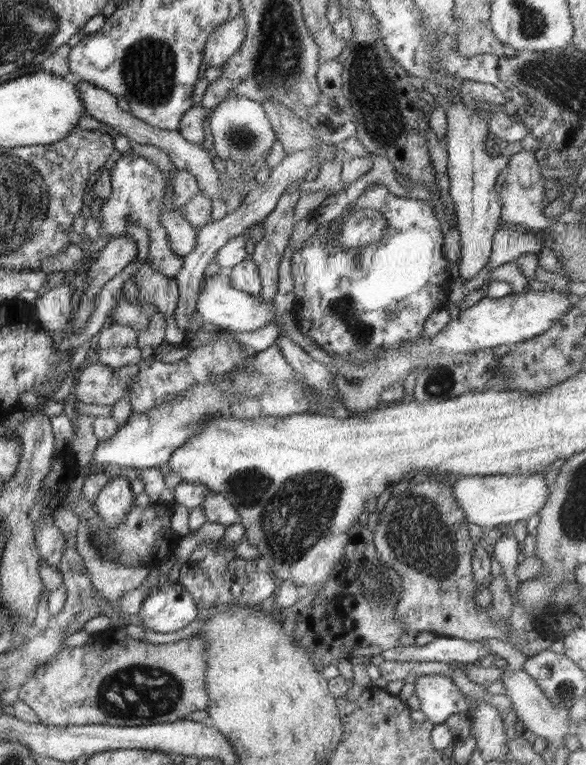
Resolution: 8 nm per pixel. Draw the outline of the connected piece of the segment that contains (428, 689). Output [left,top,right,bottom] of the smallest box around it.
[414,674,476,726]

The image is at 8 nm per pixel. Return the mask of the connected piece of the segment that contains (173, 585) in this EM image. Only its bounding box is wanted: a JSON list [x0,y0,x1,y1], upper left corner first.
[137,582,201,632]

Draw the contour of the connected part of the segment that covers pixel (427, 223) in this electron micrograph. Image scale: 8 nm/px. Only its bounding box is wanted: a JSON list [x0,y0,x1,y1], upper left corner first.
[290,184,450,364]

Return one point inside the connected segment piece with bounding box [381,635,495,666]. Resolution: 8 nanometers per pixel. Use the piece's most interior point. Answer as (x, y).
(443, 649)

